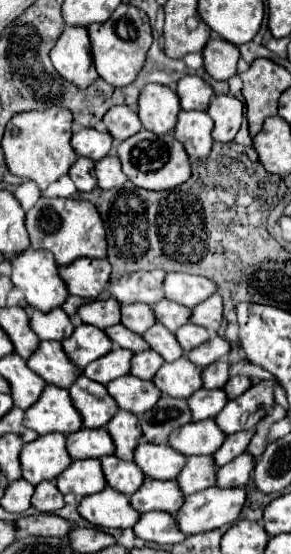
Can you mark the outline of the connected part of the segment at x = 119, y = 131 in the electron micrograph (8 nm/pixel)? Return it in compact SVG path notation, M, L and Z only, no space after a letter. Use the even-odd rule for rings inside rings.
M113 106L113 108L109 108L107 114L103 116L103 122L107 124L107 130L115 140L129 138L131 134L141 130L141 120L139 120L137 112L131 110L129 106Z

